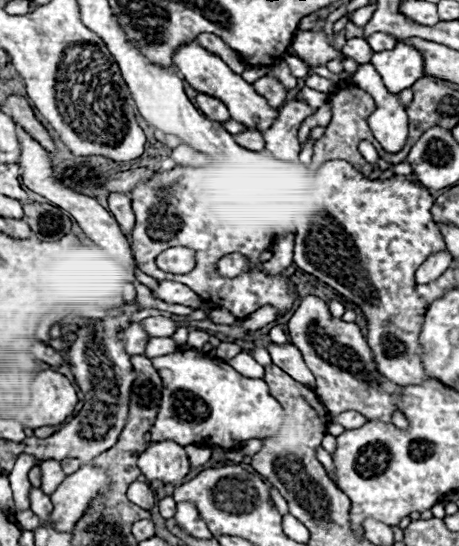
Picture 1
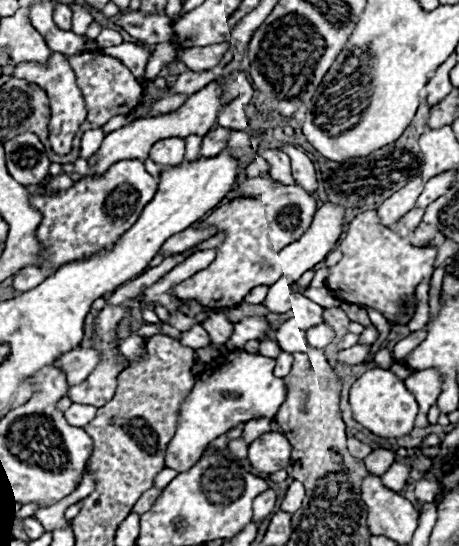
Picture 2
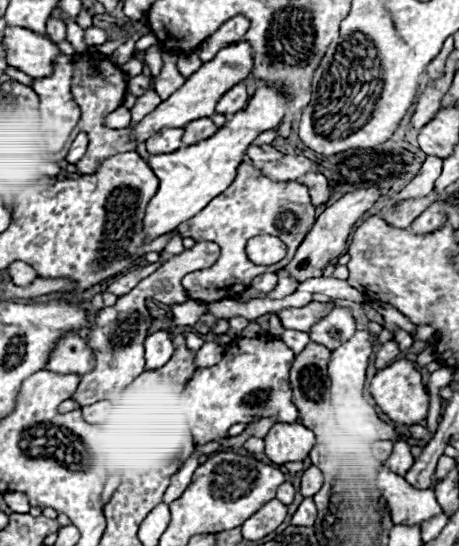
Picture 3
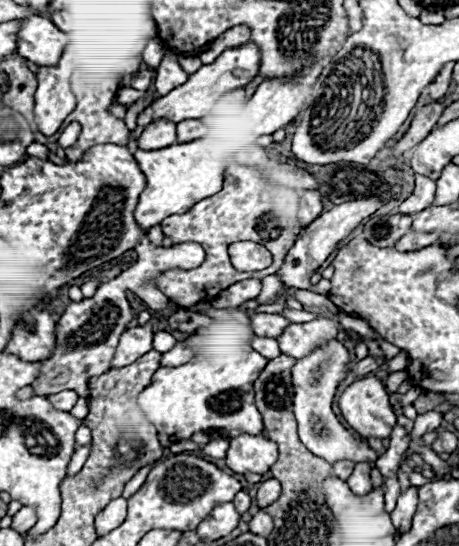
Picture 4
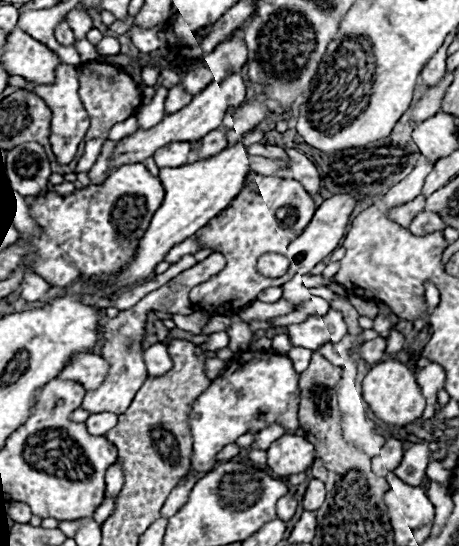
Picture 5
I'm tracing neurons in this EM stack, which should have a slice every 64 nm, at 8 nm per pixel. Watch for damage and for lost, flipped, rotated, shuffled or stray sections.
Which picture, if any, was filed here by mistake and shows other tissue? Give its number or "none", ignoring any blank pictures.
none

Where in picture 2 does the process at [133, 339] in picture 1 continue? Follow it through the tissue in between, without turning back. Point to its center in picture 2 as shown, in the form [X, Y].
[321, 336]

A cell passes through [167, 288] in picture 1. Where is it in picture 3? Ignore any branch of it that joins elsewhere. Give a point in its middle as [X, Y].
[267, 282]

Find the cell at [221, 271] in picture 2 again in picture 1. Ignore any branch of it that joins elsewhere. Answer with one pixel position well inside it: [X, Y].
[176, 207]

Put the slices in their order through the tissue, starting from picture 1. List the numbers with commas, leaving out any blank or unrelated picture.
1, 4, 3, 5, 2

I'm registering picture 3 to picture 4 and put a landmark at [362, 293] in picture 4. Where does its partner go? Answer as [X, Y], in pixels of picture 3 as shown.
[383, 275]

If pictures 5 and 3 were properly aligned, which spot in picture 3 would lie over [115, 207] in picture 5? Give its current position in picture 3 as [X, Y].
[108, 195]

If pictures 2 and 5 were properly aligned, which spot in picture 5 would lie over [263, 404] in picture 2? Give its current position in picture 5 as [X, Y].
[281, 402]

